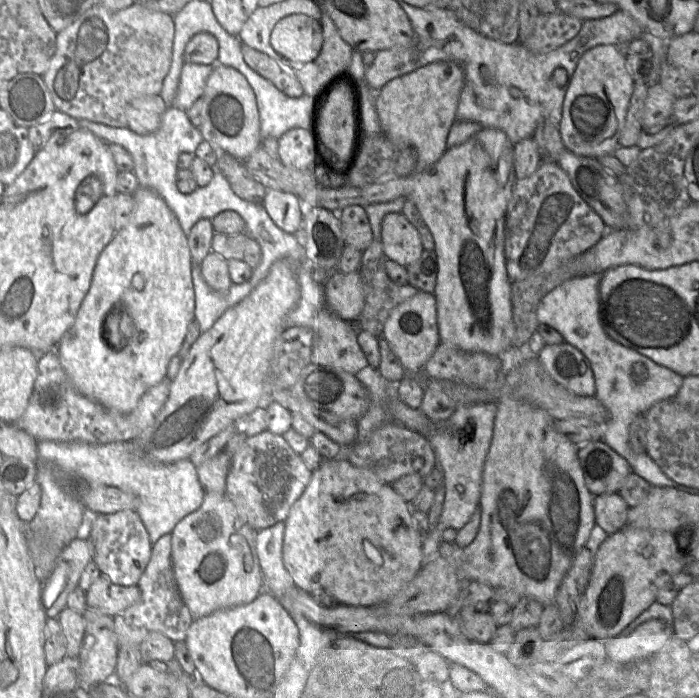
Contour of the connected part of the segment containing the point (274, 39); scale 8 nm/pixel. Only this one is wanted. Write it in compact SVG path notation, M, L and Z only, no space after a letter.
M291 14L279 20L270 35L273 49L292 62L313 61L323 45L320 21L306 14Z

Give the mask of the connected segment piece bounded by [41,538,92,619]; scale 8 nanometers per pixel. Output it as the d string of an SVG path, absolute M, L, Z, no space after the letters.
M73 539L56 558L41 588L42 603L48 618L58 619L67 607L69 594L78 586L84 568L91 561L91 544L88 539Z

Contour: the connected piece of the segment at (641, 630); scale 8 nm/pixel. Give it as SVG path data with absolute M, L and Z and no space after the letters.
M660 620L646 621L631 634L605 641L608 660L629 662L651 656L673 637L670 625Z

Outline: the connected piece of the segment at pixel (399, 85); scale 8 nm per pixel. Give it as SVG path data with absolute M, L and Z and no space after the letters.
M438 61L396 77L377 91L376 109L382 132L396 145L415 149L415 171L427 169L447 150L446 139L457 119L457 104L463 85L464 74L458 64Z

